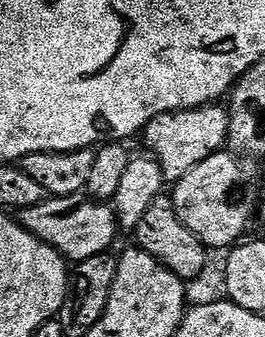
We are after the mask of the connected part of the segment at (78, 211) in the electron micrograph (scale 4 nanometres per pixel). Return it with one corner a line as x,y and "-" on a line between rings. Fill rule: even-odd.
84,193
54,195
43,199
38,205
30,205
30,209
22,209
18,218
27,231
50,245
72,265
103,251
111,252
112,242
118,236
115,210
107,202
97,201

